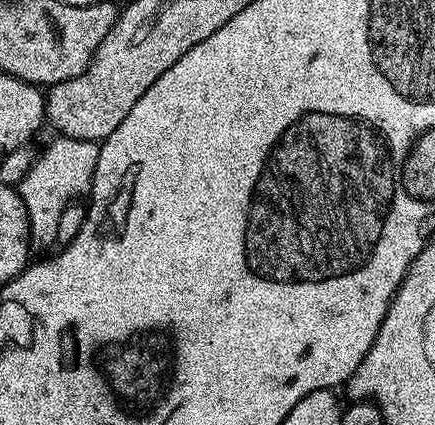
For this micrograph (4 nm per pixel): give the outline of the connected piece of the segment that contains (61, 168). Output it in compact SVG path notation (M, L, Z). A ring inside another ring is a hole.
M62 135L53 139L57 140L51 141L39 152L19 185L21 201L27 210L32 243L41 248L54 247L57 244L59 217L66 206L88 197L101 149L96 140L80 140Z

